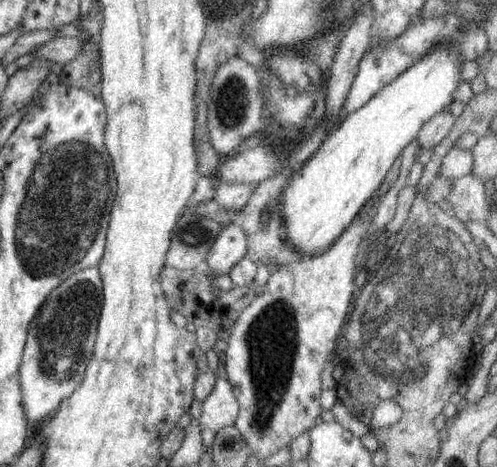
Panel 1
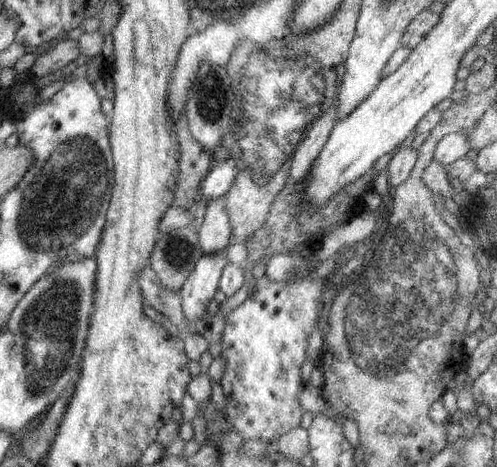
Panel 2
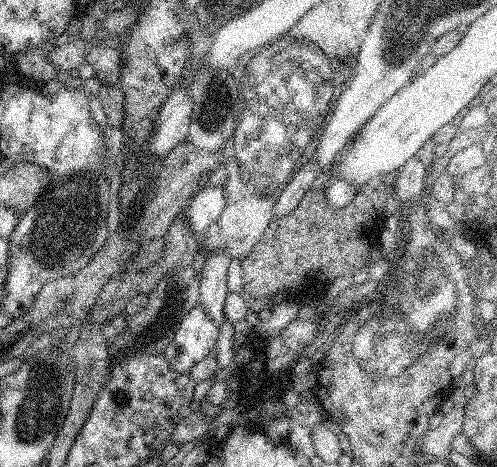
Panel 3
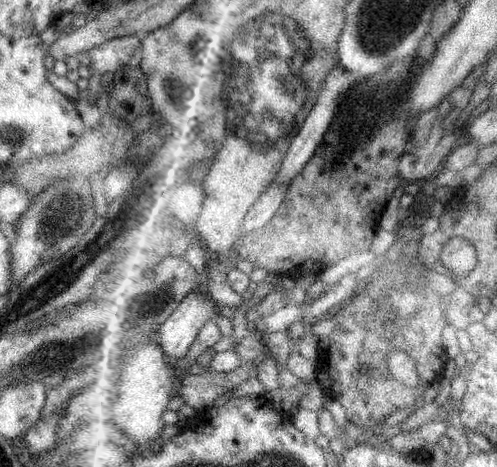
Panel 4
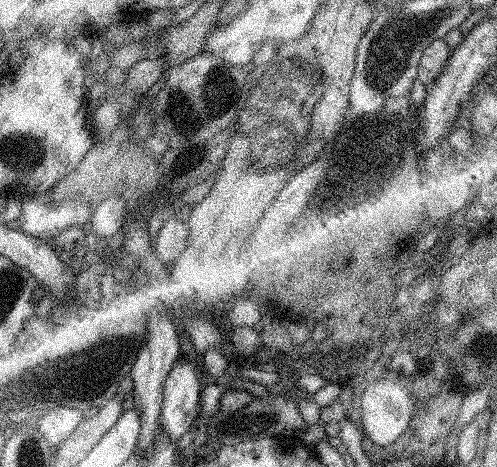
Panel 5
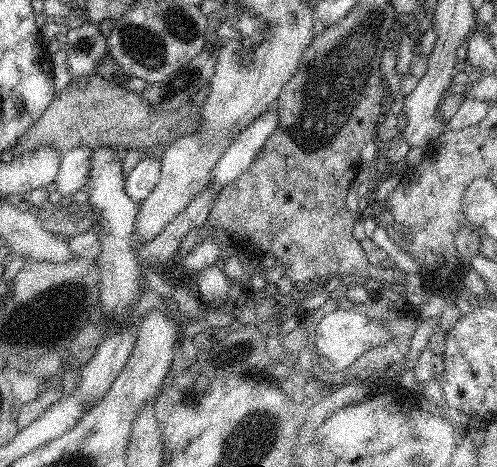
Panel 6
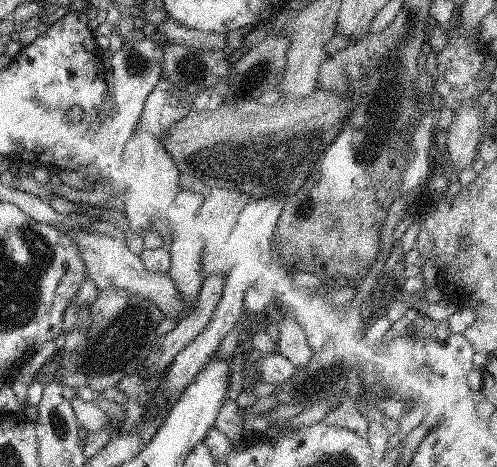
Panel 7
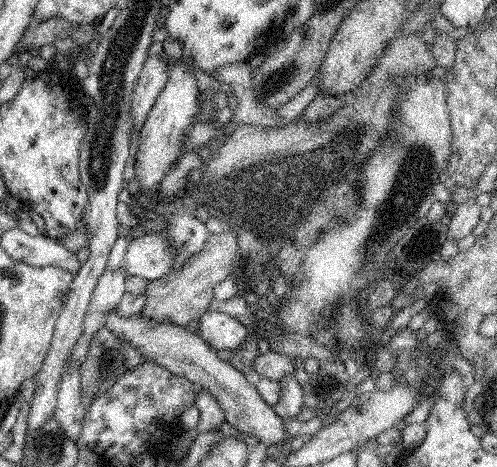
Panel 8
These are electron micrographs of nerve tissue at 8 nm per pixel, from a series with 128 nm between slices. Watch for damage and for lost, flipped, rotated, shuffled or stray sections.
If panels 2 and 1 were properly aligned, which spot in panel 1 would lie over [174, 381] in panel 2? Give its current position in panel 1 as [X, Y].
[183, 373]

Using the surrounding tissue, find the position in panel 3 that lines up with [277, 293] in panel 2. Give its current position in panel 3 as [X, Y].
[290, 313]

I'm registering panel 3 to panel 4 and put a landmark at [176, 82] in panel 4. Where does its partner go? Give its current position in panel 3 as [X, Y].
[182, 95]

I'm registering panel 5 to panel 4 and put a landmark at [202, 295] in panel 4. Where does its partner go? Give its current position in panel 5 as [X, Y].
[214, 316]

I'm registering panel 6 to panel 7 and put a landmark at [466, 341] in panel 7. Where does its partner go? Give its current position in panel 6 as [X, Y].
[417, 332]

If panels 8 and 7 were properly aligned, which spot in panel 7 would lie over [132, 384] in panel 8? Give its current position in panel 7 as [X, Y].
[148, 352]

